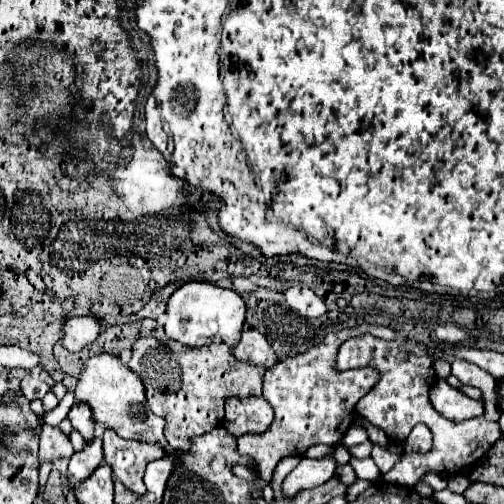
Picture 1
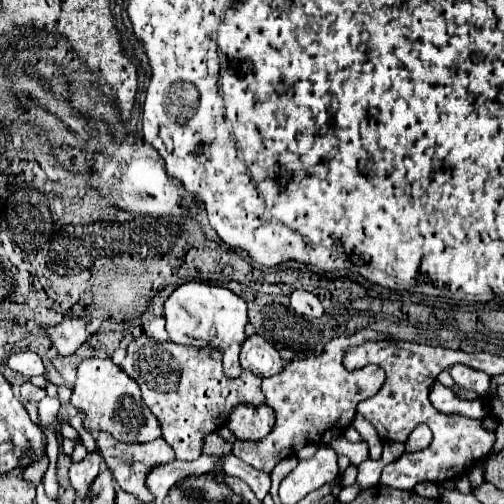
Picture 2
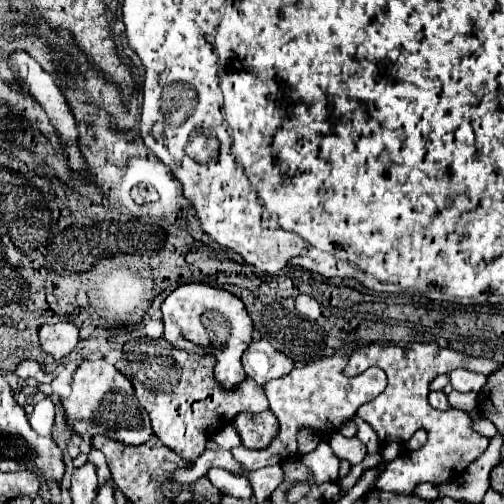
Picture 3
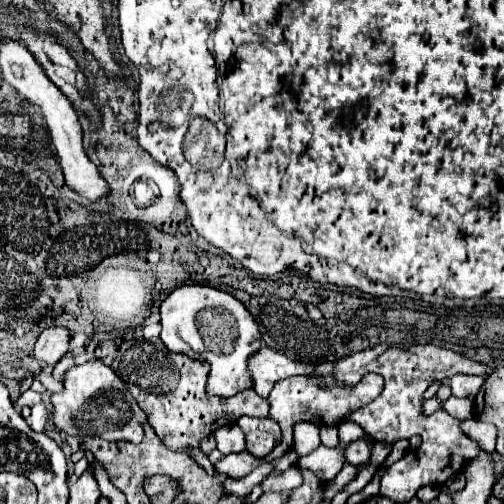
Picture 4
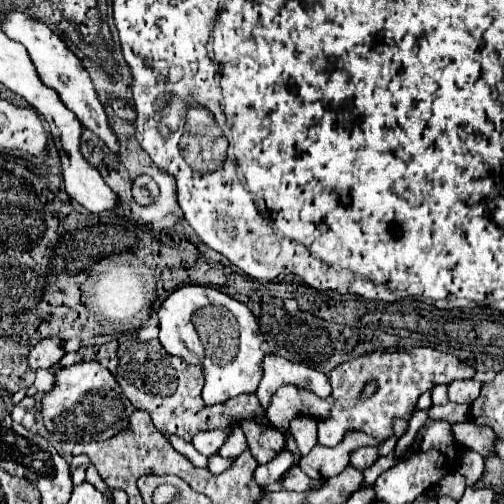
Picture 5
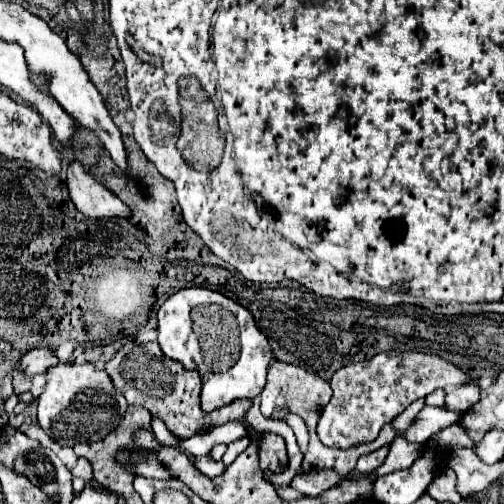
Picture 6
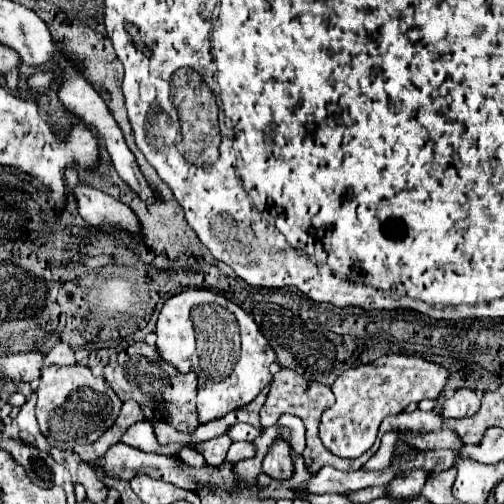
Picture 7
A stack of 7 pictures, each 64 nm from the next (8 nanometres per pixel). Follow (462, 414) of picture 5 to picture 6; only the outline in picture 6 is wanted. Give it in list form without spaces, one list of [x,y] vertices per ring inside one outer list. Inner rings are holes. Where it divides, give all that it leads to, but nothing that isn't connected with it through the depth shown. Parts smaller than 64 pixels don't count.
[[[426,406],[422,408],[416,418],[412,420],[412,424],[402,432],[402,438],[410,440],[410,442],[426,442],[432,434],[444,430],[446,426],[454,424],[460,420],[462,414],[456,414],[448,408],[432,408],[432,406]]]

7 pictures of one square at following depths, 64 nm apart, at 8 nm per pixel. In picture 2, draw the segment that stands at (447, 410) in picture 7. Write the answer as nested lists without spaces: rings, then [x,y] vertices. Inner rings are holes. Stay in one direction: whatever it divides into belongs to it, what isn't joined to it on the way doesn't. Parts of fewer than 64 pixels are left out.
[[[456,364],[450,368],[450,376],[454,380],[454,384],[458,384],[464,390],[474,390],[480,396],[486,396],[488,388],[490,388],[490,376],[472,368],[466,368],[462,364]]]

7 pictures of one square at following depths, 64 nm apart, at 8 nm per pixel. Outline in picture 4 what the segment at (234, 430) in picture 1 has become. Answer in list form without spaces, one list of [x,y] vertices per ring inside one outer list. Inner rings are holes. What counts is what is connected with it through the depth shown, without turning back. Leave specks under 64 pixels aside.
[[[242,416],[238,420],[238,426],[246,434],[246,450],[252,452],[252,456],[268,456],[272,448],[280,442],[280,426],[272,418],[250,418]]]

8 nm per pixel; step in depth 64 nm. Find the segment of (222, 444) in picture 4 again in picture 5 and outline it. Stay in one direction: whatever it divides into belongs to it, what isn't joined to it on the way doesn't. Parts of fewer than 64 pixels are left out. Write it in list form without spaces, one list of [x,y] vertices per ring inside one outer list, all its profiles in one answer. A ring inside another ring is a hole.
[[[234,426],[234,432],[232,432],[232,436],[224,442],[224,446],[220,448],[220,456],[222,458],[236,458],[240,452],[244,452],[248,448],[248,444],[246,444],[246,436],[244,436],[244,432],[238,428],[238,426]]]

